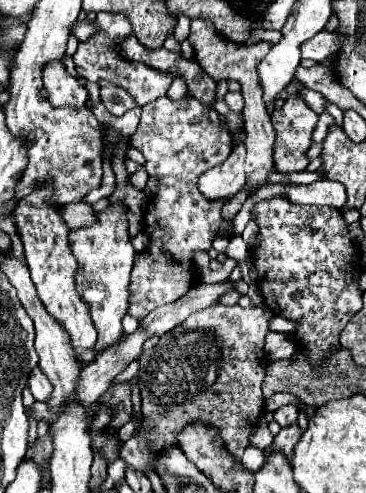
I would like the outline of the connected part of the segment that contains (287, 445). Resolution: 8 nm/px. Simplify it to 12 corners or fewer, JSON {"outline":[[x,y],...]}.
{"outline":[[298,424],[282,428],[264,452],[282,450],[292,458],[292,450],[302,436]]}

